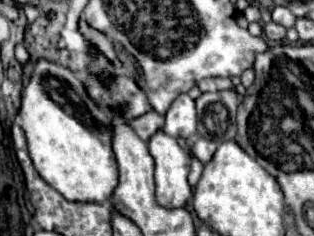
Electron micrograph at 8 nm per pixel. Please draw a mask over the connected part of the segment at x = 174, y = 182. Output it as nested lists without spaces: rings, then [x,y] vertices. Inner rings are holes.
[[[158,131],[148,141],[150,155],[156,161],[156,199],[162,207],[184,207],[192,197],[188,185],[190,155],[178,145],[178,141],[164,131]]]

